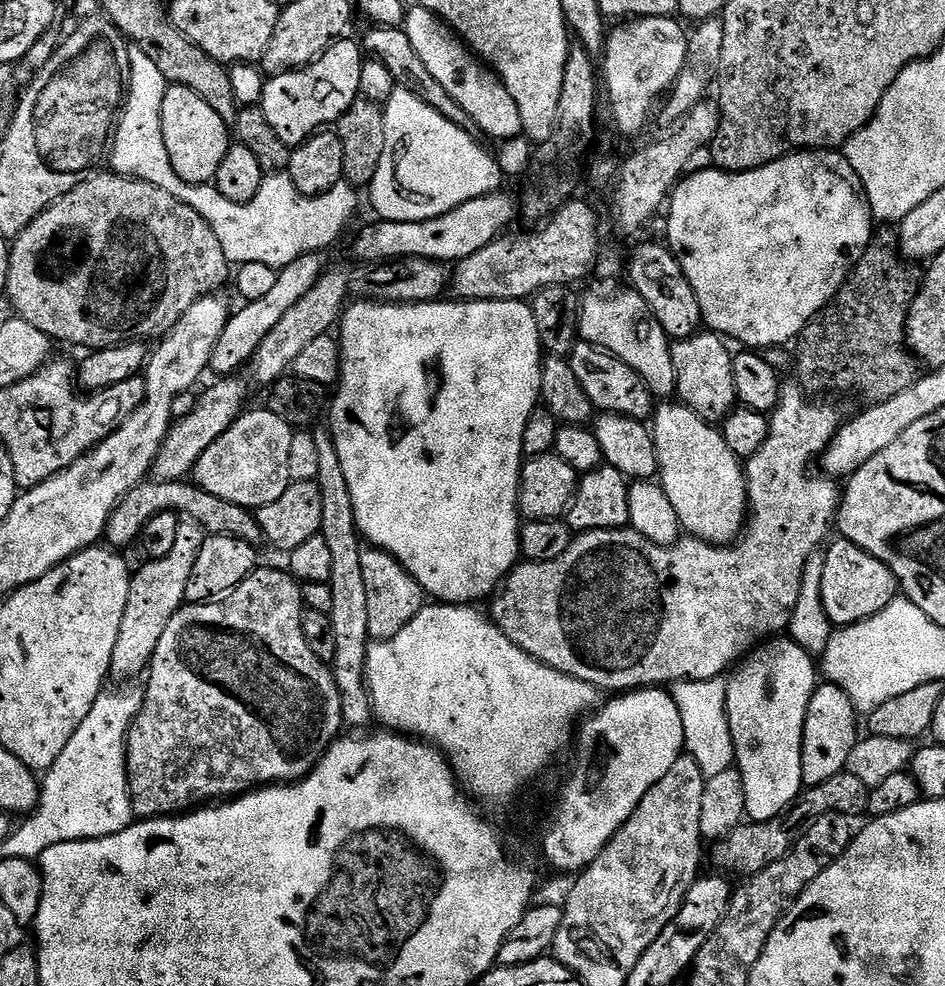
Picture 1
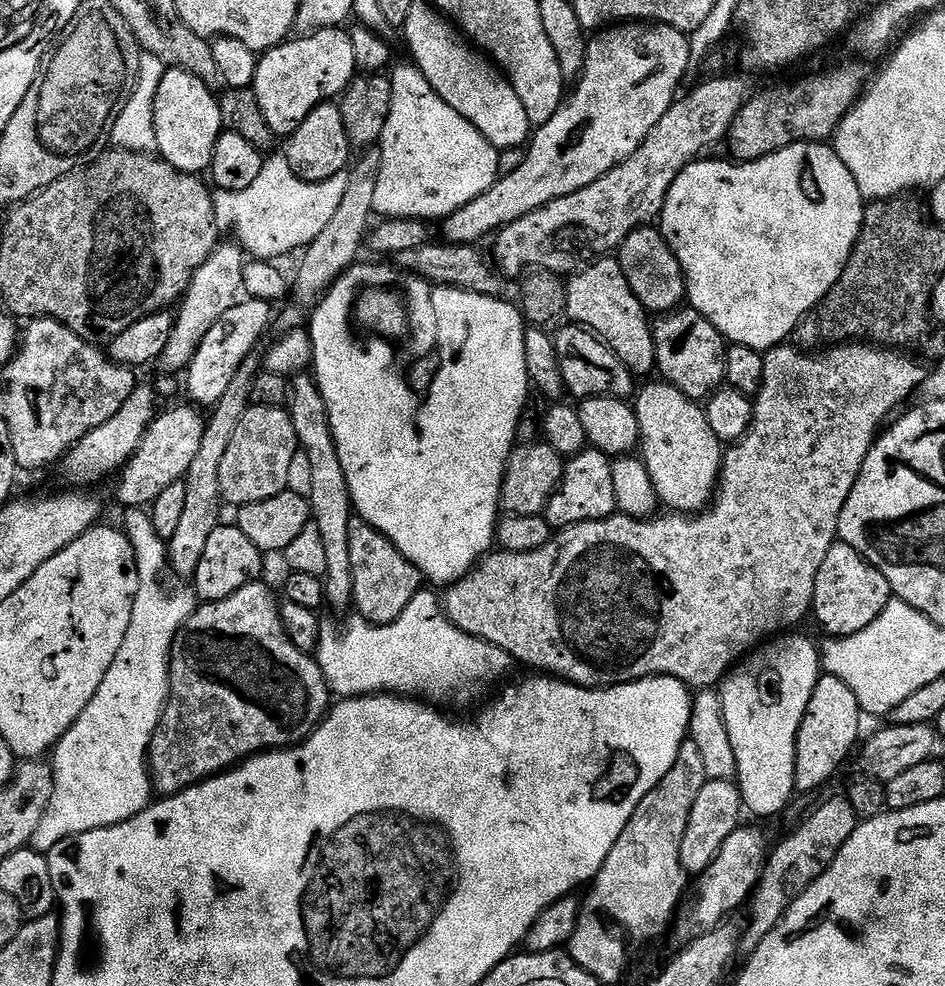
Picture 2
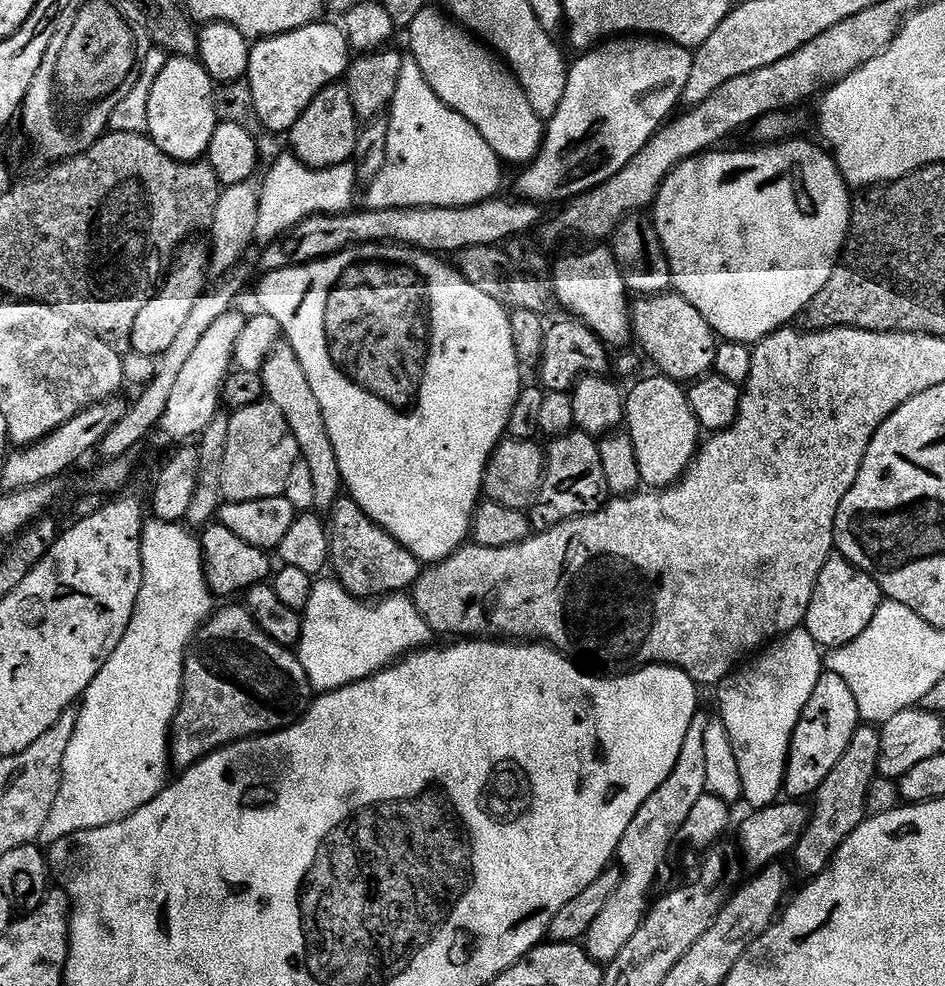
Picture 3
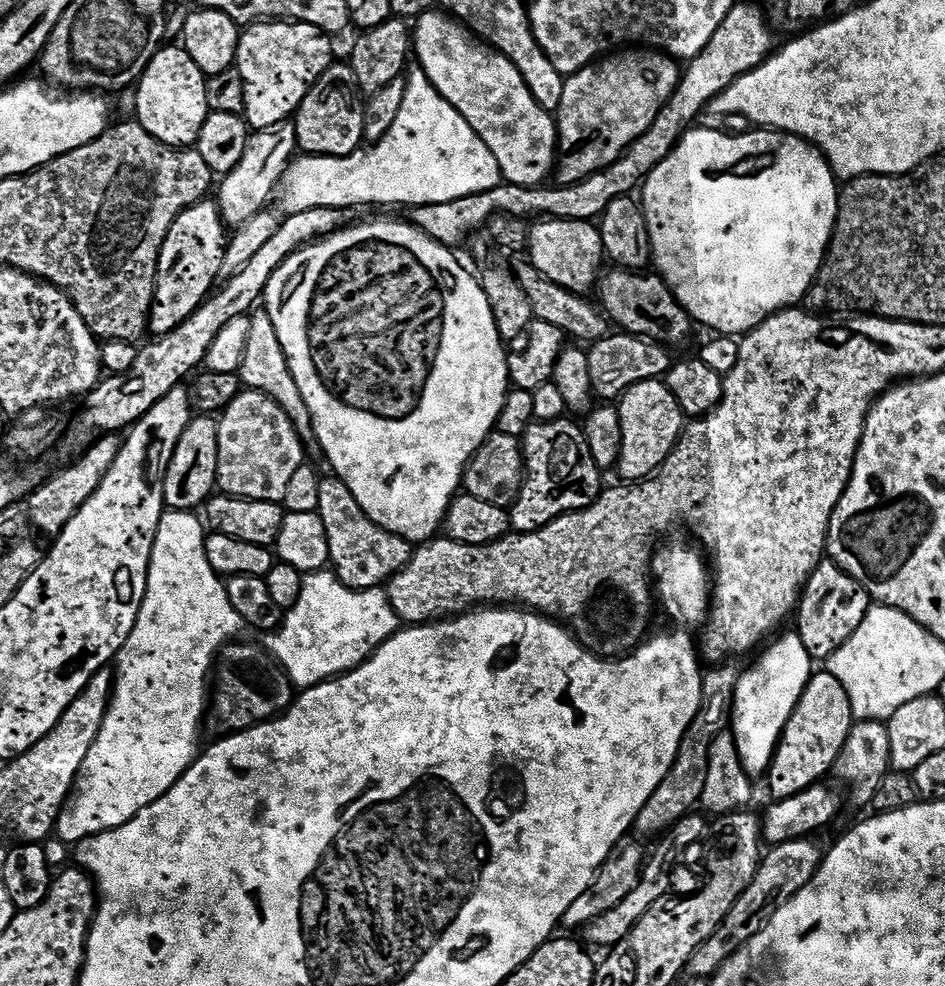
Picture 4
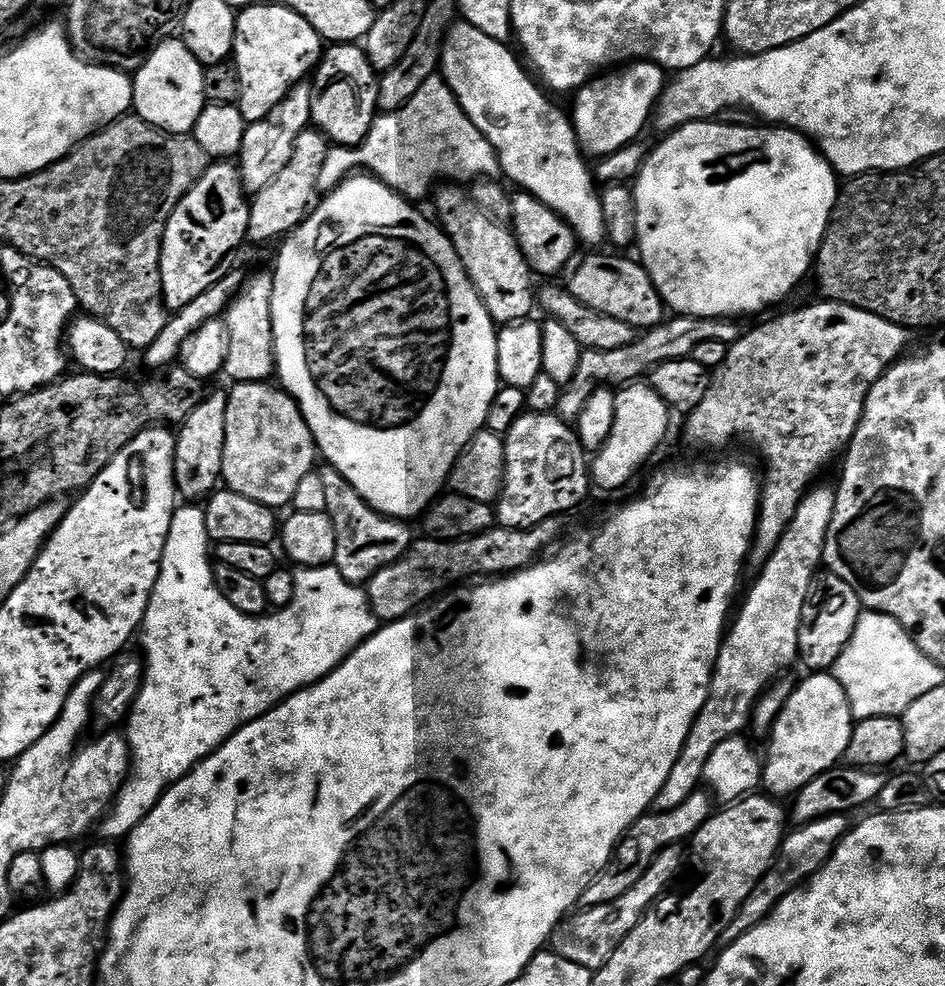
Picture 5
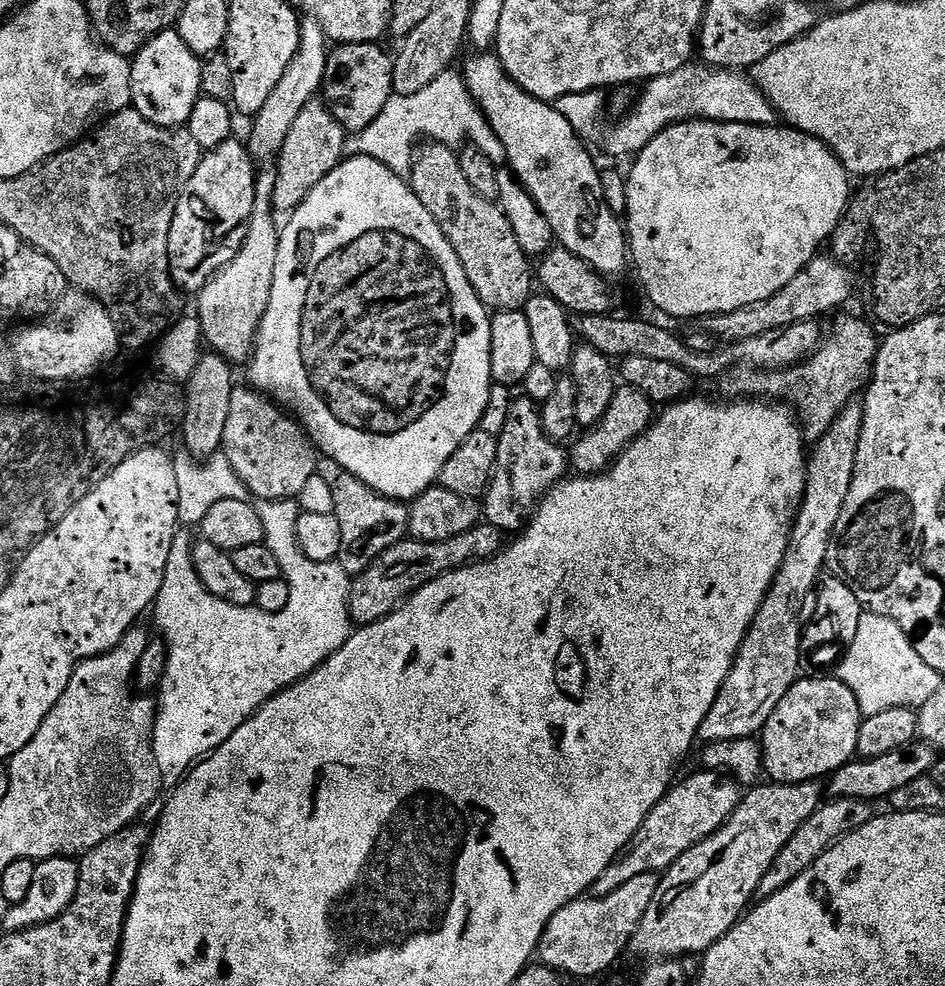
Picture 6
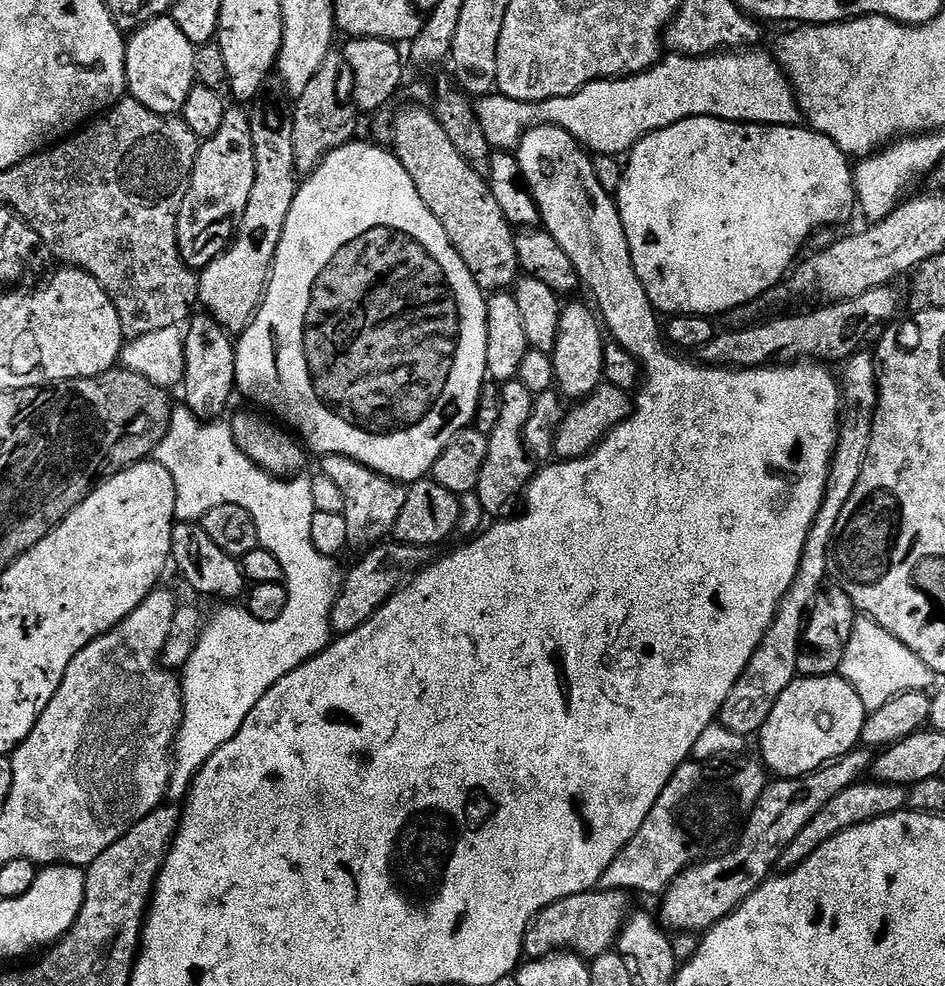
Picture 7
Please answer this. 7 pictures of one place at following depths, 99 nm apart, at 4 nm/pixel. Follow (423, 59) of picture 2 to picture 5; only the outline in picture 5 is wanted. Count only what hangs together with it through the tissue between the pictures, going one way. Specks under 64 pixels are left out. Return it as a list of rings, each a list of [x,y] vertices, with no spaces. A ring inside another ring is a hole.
[[[467,22],[453,23],[443,39],[439,71],[450,86],[454,98],[470,118],[470,122],[474,122],[474,126],[478,126],[478,130],[488,139],[490,146],[494,146],[496,156],[500,160],[501,173],[505,177],[508,175],[514,183],[520,184],[516,186],[529,192],[546,207],[558,213],[575,232],[576,239],[581,245],[600,243],[603,245],[607,241],[608,231],[606,218],[602,218],[600,192],[597,181],[590,171],[589,161],[580,151],[576,131],[572,129],[572,121],[566,115],[565,109],[563,112],[562,109],[555,108],[544,97],[545,89],[529,75],[521,57],[515,51],[512,53],[508,46],[505,41],[490,38],[490,34],[482,34],[478,26]]]

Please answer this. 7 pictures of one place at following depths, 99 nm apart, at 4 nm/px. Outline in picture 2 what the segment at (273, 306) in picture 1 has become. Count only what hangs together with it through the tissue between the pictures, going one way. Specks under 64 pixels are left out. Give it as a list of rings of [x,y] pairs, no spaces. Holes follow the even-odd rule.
[[[255,298],[241,299],[214,326],[210,326],[210,334],[202,338],[199,348],[196,349],[194,358],[186,369],[186,396],[193,405],[201,406],[207,404],[213,406],[222,398],[228,389],[230,382],[234,379],[234,374],[242,366],[248,356],[253,355],[257,350],[256,343],[264,336],[264,331],[270,328],[274,320],[273,305],[266,300]]]

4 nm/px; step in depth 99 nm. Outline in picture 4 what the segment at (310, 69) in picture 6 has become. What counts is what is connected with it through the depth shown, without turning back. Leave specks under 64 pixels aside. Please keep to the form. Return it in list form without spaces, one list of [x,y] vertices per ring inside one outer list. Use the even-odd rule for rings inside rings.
[[[285,122],[273,128],[261,128],[253,131],[248,138],[248,149],[242,156],[242,162],[234,170],[225,174],[219,181],[218,203],[220,214],[229,229],[240,229],[250,218],[269,207],[268,199],[273,199],[278,185],[284,178],[284,171],[297,155],[296,125]]]

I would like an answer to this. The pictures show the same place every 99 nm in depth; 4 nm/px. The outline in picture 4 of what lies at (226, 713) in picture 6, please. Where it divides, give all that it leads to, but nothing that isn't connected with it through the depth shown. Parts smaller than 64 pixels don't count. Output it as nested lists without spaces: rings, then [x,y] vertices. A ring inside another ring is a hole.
[[[165,511],[164,516],[160,519],[160,525],[154,538],[154,546],[150,554],[150,566],[148,567],[148,585],[146,594],[142,598],[142,606],[138,610],[138,618],[134,622],[134,630],[130,630],[130,638],[122,646],[122,650],[116,655],[114,661],[114,687],[112,690],[112,701],[108,703],[108,713],[102,722],[102,730],[98,738],[90,746],[90,754],[86,754],[86,762],[80,767],[80,774],[76,778],[76,787],[70,803],[61,812],[59,820],[56,822],[54,829],[55,835],[64,844],[75,846],[87,836],[97,836],[103,832],[114,830],[126,822],[130,822],[137,816],[143,808],[150,806],[158,798],[162,798],[166,793],[179,782],[188,769],[192,767],[198,753],[201,751],[200,744],[200,723],[205,723],[206,709],[210,704],[210,677],[214,672],[214,665],[225,644],[235,641],[240,631],[245,631],[246,625],[243,618],[230,606],[228,589],[225,581],[210,566],[206,558],[204,542],[206,539],[206,528],[202,523],[199,515],[190,512]],[[325,570],[323,572],[314,572],[305,575],[304,585],[302,586],[302,594],[298,598],[298,602],[294,607],[287,609],[284,617],[284,623],[267,637],[268,644],[266,643],[267,651],[271,652],[274,659],[280,663],[284,668],[284,673],[291,678],[293,685],[297,689],[303,690],[305,688],[313,688],[319,684],[324,683],[325,680],[334,680],[337,676],[343,676],[345,672],[353,672],[360,664],[365,664],[372,653],[376,649],[382,647],[392,636],[401,631],[402,622],[396,617],[394,606],[390,606],[390,598],[387,591],[383,587],[379,588],[348,588],[345,584],[336,577],[335,571]]]

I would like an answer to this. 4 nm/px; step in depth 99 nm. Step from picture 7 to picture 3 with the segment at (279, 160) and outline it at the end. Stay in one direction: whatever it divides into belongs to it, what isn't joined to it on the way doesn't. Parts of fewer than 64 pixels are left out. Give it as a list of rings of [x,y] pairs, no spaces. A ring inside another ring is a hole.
[[[281,342],[272,351],[259,373],[260,380],[264,383],[267,403],[282,410],[282,418],[286,418],[286,426],[290,426],[290,434],[294,434],[294,442],[298,442],[300,459],[306,462],[306,466],[310,466],[316,508],[331,509],[342,496],[338,454],[334,454],[334,442],[330,442],[330,434],[326,430],[326,418],[322,418],[322,406],[318,406],[318,398],[310,386],[310,378],[306,378],[306,370],[302,370],[302,362],[298,362],[298,354],[294,354],[291,344]]]

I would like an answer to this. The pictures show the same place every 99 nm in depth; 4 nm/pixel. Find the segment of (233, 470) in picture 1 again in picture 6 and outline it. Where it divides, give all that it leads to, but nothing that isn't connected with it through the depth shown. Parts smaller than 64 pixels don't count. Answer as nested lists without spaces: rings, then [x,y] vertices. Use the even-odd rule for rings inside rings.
[[[233,387],[230,394],[230,415],[226,417],[226,434],[222,455],[234,466],[238,478],[261,497],[261,501],[290,500],[299,497],[302,486],[318,472],[318,449],[303,424],[293,418],[281,405],[273,402],[265,393],[251,387]]]

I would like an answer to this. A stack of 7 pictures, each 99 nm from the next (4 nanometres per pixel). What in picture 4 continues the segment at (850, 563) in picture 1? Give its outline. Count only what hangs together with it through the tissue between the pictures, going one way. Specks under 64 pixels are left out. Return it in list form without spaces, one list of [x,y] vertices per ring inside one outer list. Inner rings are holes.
[[[831,558],[820,561],[804,590],[795,613],[795,627],[802,638],[802,646],[810,653],[813,661],[826,662],[862,626],[870,607],[868,591],[850,574],[843,572]]]

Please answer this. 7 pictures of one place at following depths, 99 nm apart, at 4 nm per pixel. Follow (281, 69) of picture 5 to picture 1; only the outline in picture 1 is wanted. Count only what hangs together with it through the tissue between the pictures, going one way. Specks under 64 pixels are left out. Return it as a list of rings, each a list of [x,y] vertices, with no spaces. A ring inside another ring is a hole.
[[[341,38],[331,44],[313,64],[290,72],[277,72],[265,83],[264,97],[258,106],[282,142],[290,146],[302,144],[317,132],[335,125],[361,95],[362,66],[366,56],[357,41],[355,44],[348,39]]]

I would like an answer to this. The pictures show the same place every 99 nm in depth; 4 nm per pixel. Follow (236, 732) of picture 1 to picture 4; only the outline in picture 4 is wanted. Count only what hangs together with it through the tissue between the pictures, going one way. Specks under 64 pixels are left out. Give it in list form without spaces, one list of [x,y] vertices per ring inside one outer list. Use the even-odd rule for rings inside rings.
[[[240,643],[225,644],[214,668],[214,695],[210,700],[210,724],[212,720],[213,726],[220,731],[220,734],[245,732],[247,728],[253,728],[256,724],[262,724],[265,720],[271,720],[287,712],[294,703],[292,680],[284,673],[283,666],[273,658],[271,652],[265,650],[261,645],[260,649],[256,644]]]

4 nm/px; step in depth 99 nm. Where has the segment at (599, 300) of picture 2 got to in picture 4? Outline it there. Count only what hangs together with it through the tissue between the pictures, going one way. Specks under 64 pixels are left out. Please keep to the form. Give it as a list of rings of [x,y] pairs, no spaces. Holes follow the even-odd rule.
[[[544,218],[533,223],[528,229],[526,256],[540,273],[550,278],[550,282],[558,282],[558,286],[582,297],[587,297],[588,291],[597,287],[602,276],[600,267],[606,264],[600,229],[587,220]]]

